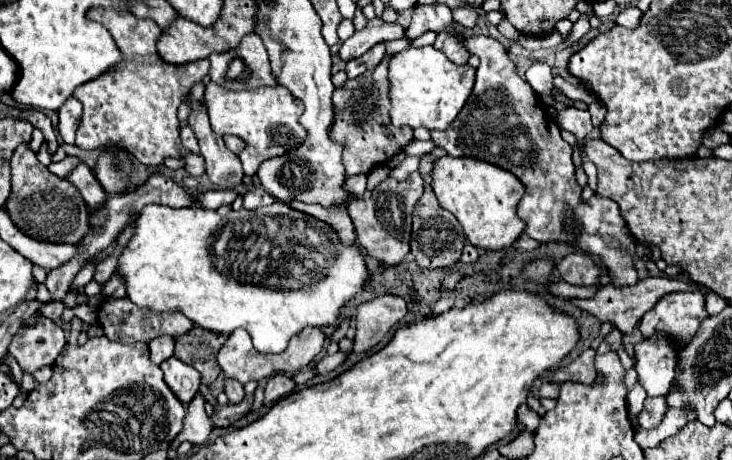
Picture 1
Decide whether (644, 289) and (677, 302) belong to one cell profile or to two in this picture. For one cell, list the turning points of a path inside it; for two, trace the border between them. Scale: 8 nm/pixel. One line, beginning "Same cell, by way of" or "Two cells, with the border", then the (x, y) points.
Two cells, with the border (648, 312), (667, 294), (693, 291)

